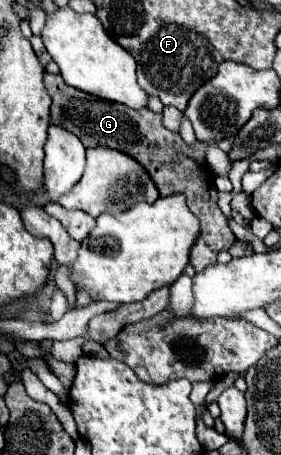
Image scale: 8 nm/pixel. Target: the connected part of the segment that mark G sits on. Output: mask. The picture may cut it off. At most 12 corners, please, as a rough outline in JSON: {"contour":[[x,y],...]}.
{"contour":[[46,73],[50,121],[134,157],[162,197],[182,193],[202,233],[196,273],[234,245],[206,147],[160,113],[92,97]]}

